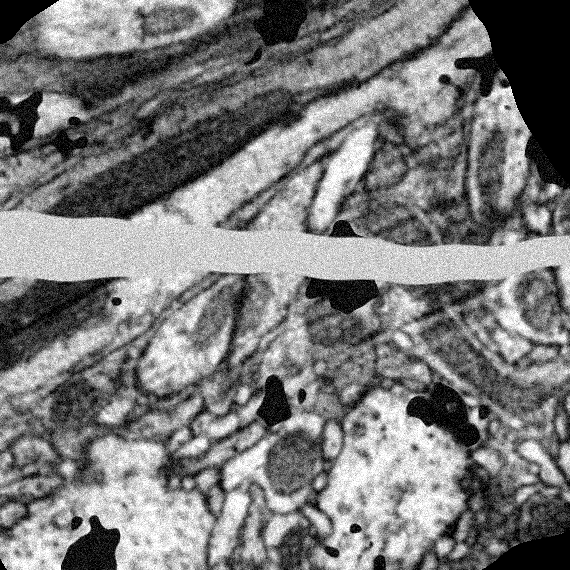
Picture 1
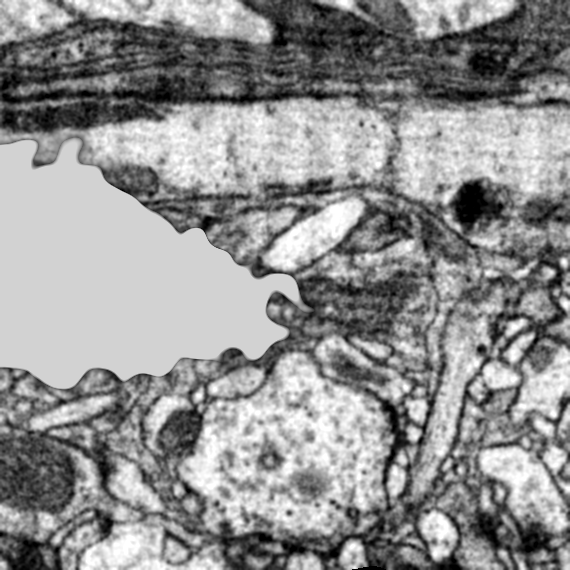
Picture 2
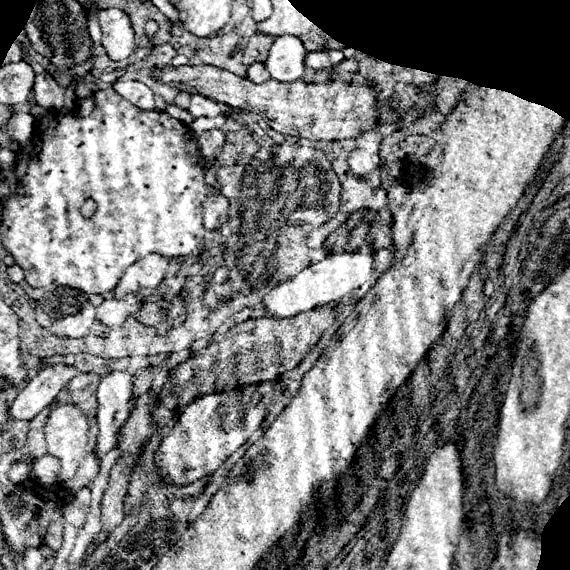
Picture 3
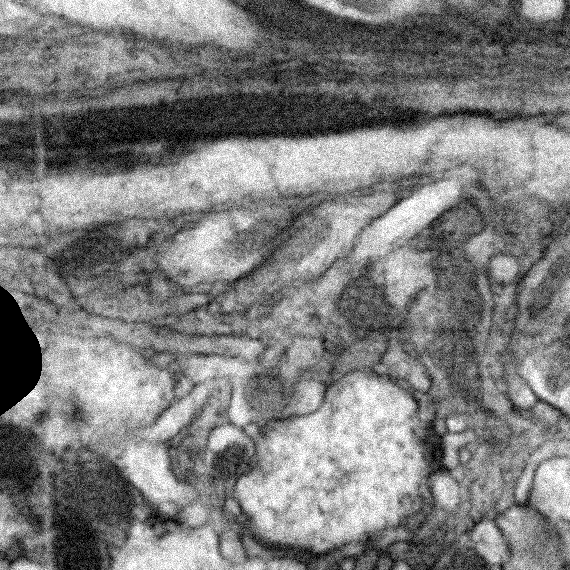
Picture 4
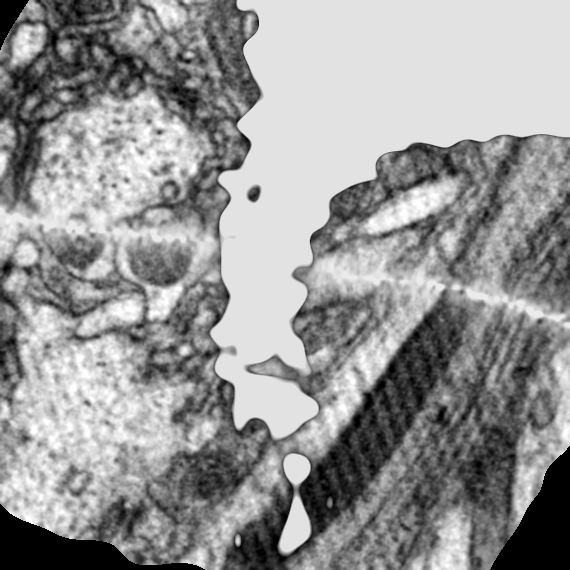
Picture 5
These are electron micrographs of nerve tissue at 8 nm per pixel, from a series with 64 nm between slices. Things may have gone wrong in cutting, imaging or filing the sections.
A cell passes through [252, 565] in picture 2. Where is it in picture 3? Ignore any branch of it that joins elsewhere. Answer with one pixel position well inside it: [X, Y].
[4, 157]

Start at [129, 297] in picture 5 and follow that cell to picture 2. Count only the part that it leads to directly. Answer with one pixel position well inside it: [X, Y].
[80, 410]

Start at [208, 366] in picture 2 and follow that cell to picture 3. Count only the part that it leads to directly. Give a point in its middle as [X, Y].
[148, 314]

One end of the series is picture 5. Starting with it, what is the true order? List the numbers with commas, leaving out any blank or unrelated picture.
5, 1, 4, 3, 2

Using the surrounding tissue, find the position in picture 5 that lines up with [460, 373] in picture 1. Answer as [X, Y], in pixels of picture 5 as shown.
[241, 91]

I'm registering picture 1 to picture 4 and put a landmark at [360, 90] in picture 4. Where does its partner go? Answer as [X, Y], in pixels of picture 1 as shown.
[229, 103]

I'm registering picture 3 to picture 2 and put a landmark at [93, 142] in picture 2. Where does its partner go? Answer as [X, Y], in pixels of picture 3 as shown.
[265, 529]

